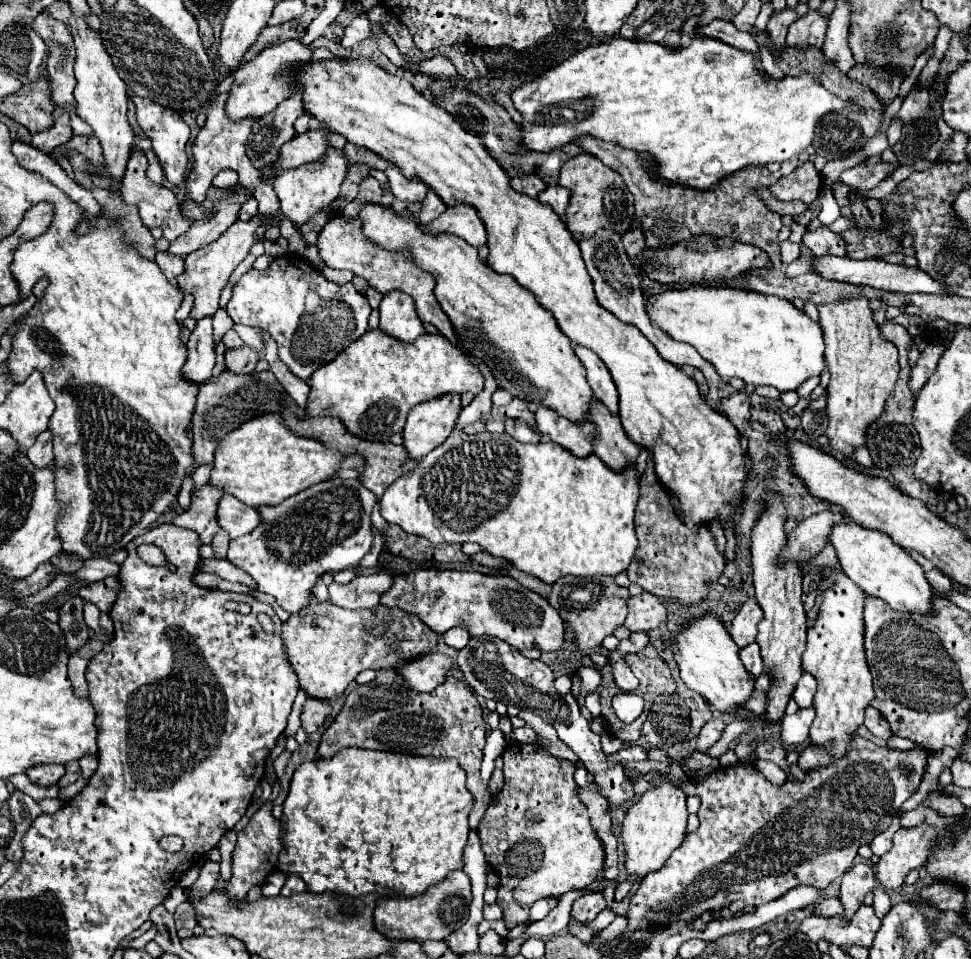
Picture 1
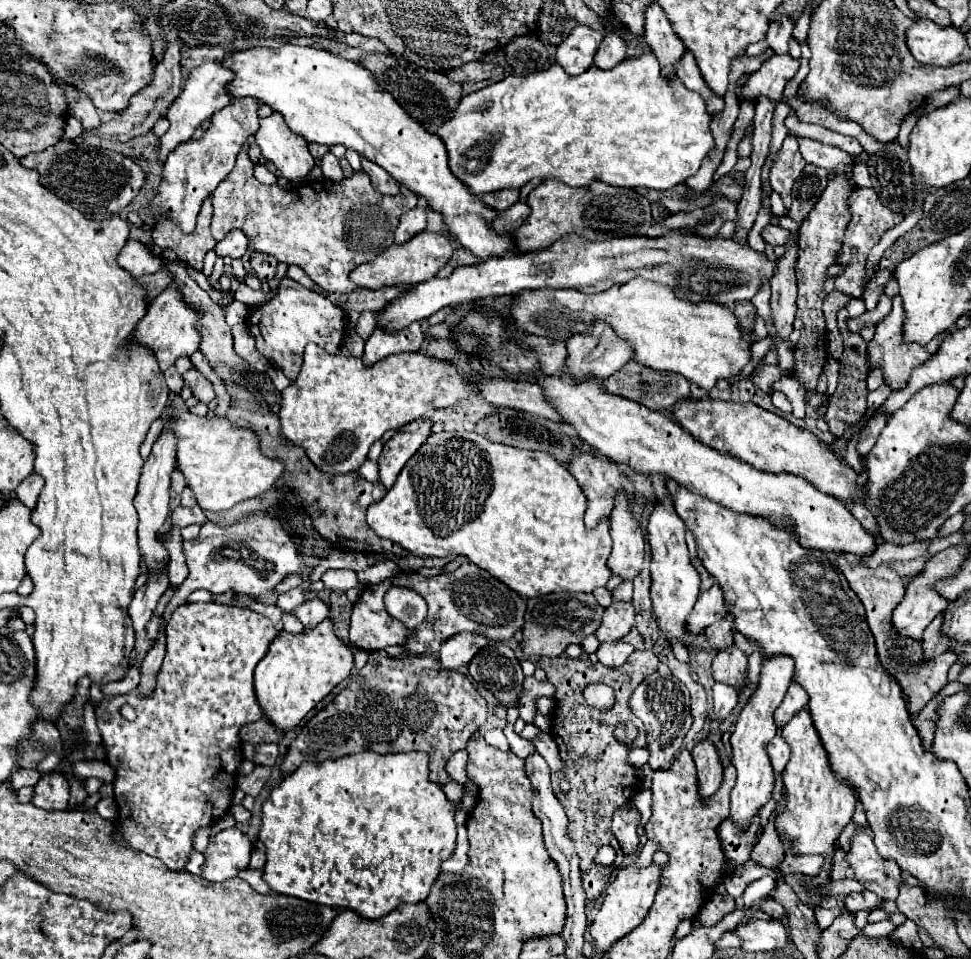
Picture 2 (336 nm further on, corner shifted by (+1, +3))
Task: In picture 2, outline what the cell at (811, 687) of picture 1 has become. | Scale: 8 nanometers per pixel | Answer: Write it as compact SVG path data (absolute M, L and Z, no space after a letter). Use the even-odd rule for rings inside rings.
M792 681L792 683L790 683L790 689L788 689L788 693L786 693L786 697L784 697L784 701L780 703L780 707L778 707L776 713L774 713L774 723L776 723L778 731L780 731L798 711L806 709L806 705L808 705L808 695L804 693L804 689L800 689L800 687Z

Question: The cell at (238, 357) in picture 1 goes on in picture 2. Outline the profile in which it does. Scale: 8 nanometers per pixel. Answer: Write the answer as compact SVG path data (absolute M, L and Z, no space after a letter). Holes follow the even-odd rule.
M188 369L182 375L184 383L192 389L192 395L200 401L200 403L210 403L214 399L214 385L198 371L198 369Z

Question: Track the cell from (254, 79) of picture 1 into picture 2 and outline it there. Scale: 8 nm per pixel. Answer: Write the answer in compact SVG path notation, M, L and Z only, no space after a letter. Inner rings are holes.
M232 99L226 109L212 115L212 125L204 133L200 141L188 141L178 145L164 165L162 183L158 193L150 199L148 215L154 221L168 219L180 227L182 233L192 233L196 227L196 217L206 197L214 193L214 189L224 181L224 177L234 169L234 161L242 143L252 137L258 129L258 101L246 99Z

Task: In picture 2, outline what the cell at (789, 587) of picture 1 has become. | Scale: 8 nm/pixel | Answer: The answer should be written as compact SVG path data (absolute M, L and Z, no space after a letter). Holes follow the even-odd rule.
M772 657L772 661L762 661L760 685L754 691L754 695L748 699L746 707L742 709L742 713L736 721L736 729L730 735L732 765L736 767L738 777L736 777L732 795L730 795L728 819L740 829L748 829L752 823L752 817L758 813L758 809L764 807L772 797L774 773L772 773L772 765L766 755L766 747L772 741L772 737L776 735L776 725L774 725L772 715L774 715L776 707L782 703L790 681L792 681L792 659L790 657Z

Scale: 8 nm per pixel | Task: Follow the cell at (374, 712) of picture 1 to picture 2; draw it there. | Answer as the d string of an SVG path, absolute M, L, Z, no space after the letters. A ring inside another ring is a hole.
M384 651L370 653L370 661L356 675L326 709L320 709L296 735L290 743L290 749L280 765L284 775L290 775L302 761L322 763L326 759L336 759L360 751L376 751L376 753L408 753L408 751L424 751L430 757L430 781L444 783L448 773L444 769L450 755L464 749L470 733L478 731L488 717L488 705L484 697L476 691L472 681L452 669L442 669L440 661L434 655L424 657L388 657Z

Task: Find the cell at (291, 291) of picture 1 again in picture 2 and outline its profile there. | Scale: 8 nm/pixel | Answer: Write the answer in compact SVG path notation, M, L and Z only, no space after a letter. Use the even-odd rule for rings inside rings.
M282 279L278 295L256 307L248 317L248 329L252 337L256 339L256 349L276 367L282 369L282 373L294 381L300 367L302 367L302 353L308 343L316 343L324 351L336 355L340 351L340 343L346 335L346 321L344 311L330 303L328 299L320 297L318 293L302 287L300 283L292 279Z

